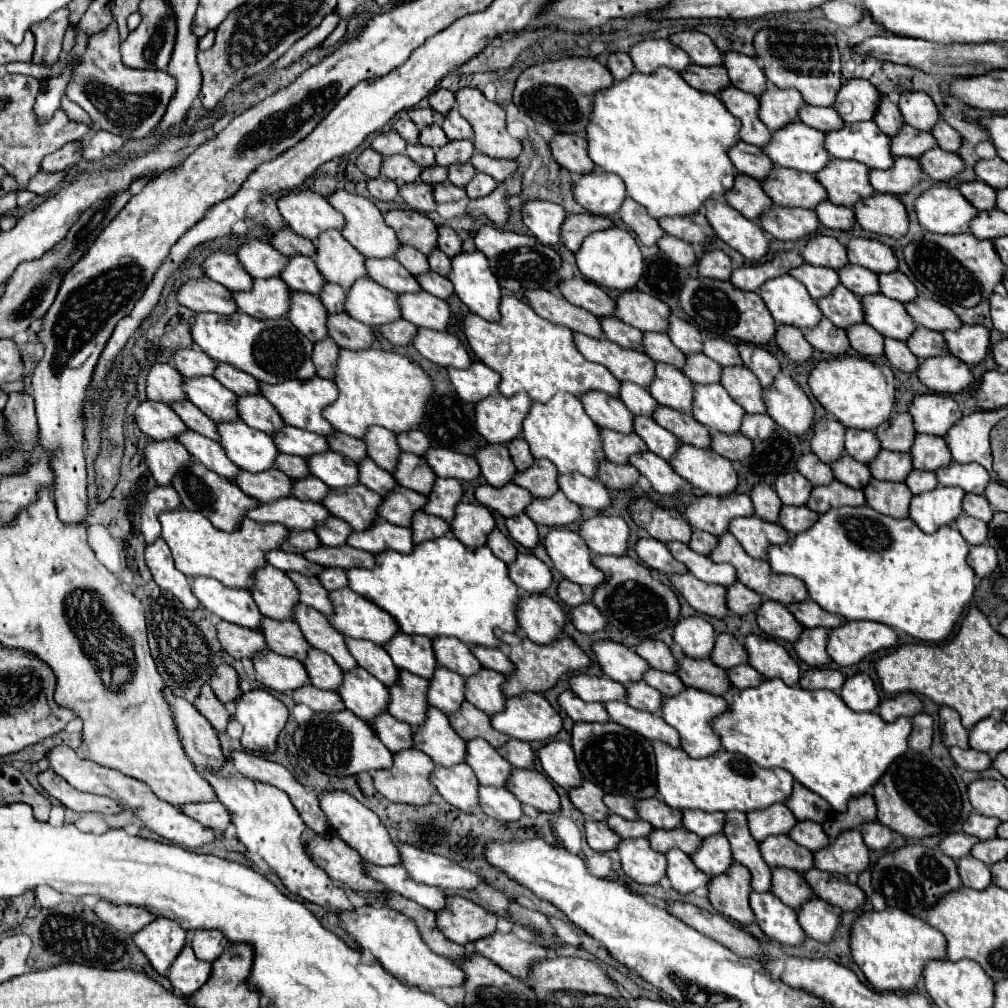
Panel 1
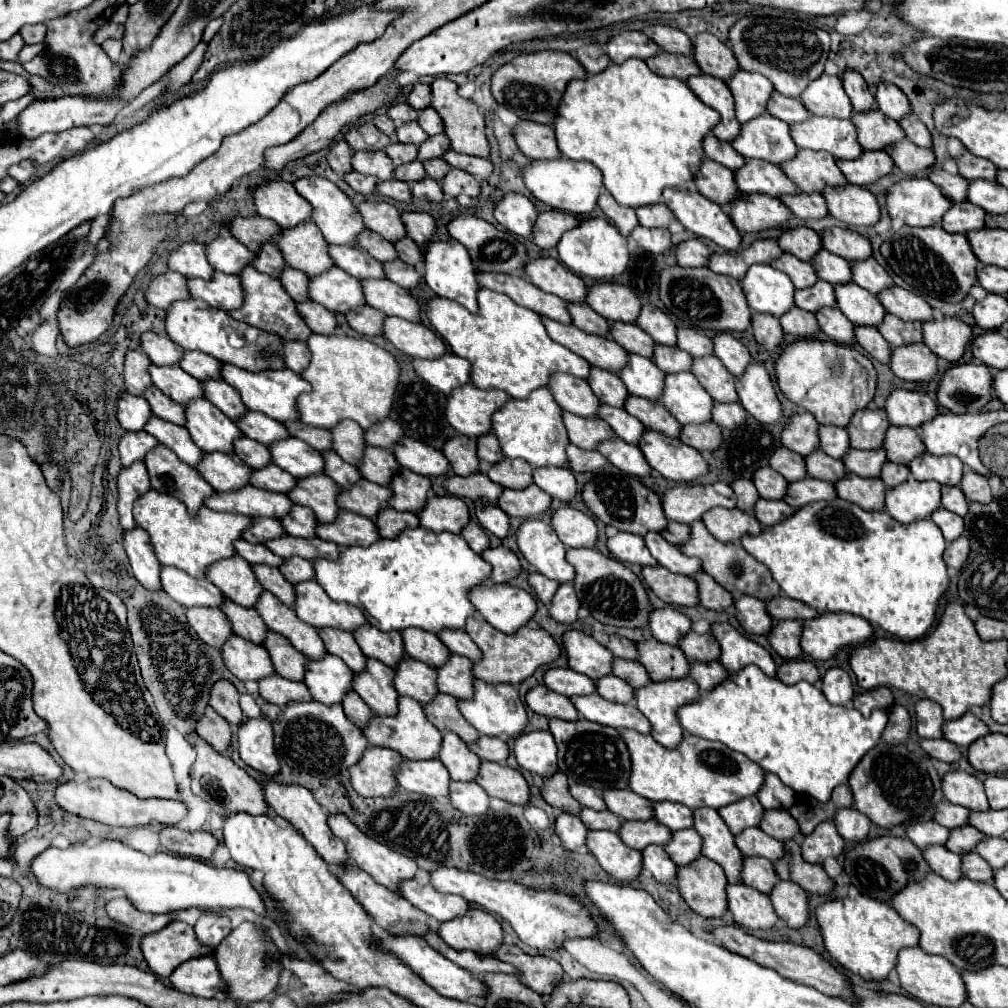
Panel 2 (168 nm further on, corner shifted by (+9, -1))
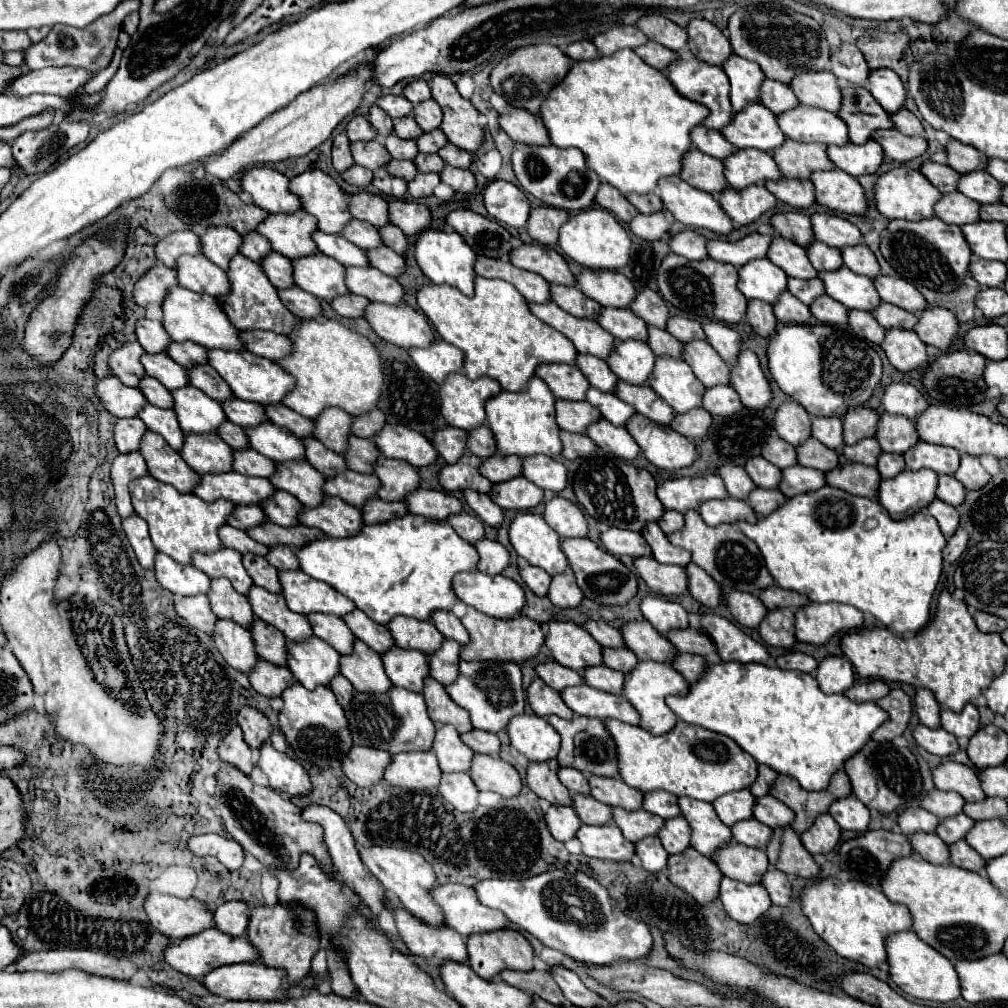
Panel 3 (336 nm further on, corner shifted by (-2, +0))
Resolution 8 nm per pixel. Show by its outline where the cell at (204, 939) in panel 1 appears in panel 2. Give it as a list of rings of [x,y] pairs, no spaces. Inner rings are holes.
[[[204,913],[198,919],[198,923],[194,925],[194,931],[196,931],[196,937],[202,945],[208,945],[214,949],[232,931],[232,925],[230,925],[230,919],[226,915]]]

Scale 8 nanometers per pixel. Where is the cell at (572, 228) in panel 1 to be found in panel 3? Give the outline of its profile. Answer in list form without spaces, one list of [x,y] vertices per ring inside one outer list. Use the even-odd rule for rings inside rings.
[[[537,206],[531,210],[531,216],[527,220],[527,232],[539,244],[555,246],[559,228],[563,226],[563,222],[567,222],[567,218],[569,214],[565,210],[551,206]]]

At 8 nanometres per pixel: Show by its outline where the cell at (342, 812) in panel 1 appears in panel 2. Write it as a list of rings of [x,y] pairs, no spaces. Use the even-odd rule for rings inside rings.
[[[334,813],[334,815],[328,815],[328,825],[332,829],[332,833],[346,845],[346,851],[350,855],[350,859],[360,867],[364,869],[374,881],[378,881],[380,885],[396,891],[396,885],[398,881],[402,879],[412,879],[418,871],[416,863],[392,849],[388,849],[386,845],[378,843],[376,839],[370,839],[366,833],[362,833],[356,825],[352,825],[352,821],[348,821],[348,817],[344,817],[344,813]]]

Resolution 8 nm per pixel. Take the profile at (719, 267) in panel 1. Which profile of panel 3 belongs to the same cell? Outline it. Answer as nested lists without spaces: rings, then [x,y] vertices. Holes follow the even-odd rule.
[[[693,230],[679,232],[679,234],[671,236],[671,240],[669,240],[671,252],[675,252],[679,256],[685,256],[689,260],[703,260],[703,258],[707,258],[705,246],[707,246],[707,240],[701,234],[693,232]]]

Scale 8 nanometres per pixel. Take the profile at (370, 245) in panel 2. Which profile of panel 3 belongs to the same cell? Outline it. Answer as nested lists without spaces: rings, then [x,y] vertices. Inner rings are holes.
[[[351,220],[347,224],[347,228],[343,228],[341,232],[343,238],[347,238],[349,242],[353,242],[355,246],[363,248],[363,250],[369,250],[369,248],[377,248],[381,246],[381,236],[377,232],[375,226],[367,224],[367,222],[359,222],[359,220]]]

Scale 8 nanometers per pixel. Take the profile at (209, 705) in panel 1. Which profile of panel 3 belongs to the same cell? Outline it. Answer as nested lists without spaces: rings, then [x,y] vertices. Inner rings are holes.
[[[235,726],[235,728],[225,736],[225,740],[223,740],[221,746],[219,746],[219,756],[221,756],[223,762],[229,762],[229,764],[233,764],[235,768],[243,770],[245,776],[249,776],[251,770],[253,770],[253,766],[255,766],[255,754],[253,754],[253,750],[245,744],[243,732],[241,732],[239,726]]]

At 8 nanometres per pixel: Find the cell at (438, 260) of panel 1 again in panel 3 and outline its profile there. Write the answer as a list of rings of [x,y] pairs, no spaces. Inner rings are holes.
[[[387,224],[383,228],[379,228],[379,236],[383,240],[385,246],[389,246],[391,250],[395,250],[397,254],[405,254],[407,250],[407,238],[403,232],[399,232],[399,228],[395,228],[393,224]]]

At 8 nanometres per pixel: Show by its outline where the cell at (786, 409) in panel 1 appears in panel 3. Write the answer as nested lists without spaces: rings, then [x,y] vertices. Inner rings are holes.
[[[743,348],[737,356],[737,362],[731,366],[731,374],[729,374],[729,382],[731,382],[731,388],[739,394],[741,398],[741,404],[745,408],[765,408],[769,402],[771,402],[771,388],[769,388],[769,382],[761,370],[761,364],[759,364],[759,358],[755,352]]]

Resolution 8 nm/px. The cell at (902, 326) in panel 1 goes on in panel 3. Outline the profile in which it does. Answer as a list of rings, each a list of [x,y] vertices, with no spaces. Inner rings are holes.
[[[845,266],[833,272],[819,272],[817,278],[823,280],[825,294],[847,308],[871,312],[881,302],[873,282],[867,276],[859,276]]]

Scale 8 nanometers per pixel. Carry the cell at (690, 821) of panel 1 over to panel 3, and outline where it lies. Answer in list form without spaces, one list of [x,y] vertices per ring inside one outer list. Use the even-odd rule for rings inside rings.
[[[663,790],[643,794],[643,810],[651,812],[655,816],[661,816],[663,820],[681,816],[681,810],[677,806],[677,798],[671,792],[663,792]]]

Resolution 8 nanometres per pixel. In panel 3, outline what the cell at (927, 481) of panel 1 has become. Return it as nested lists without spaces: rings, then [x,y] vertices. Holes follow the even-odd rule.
[[[881,452],[881,454],[879,454],[877,470],[879,470],[881,478],[893,478],[893,476],[897,476],[903,468],[905,468],[905,462],[903,462],[903,456],[901,456],[901,454],[887,454],[887,452]]]

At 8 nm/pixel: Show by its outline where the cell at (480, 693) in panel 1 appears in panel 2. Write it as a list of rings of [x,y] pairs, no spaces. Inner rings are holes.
[[[452,655],[450,661],[438,669],[438,689],[460,701],[470,701],[474,697],[474,673],[472,661],[462,655]]]

